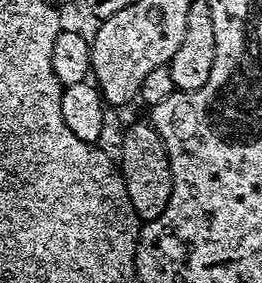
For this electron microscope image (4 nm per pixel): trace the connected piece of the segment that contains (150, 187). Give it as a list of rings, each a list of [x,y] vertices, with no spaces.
[[[146,121],[135,122],[123,134],[123,143],[117,154],[117,169],[123,175],[123,188],[127,193],[127,202],[136,219],[151,222],[165,212],[171,195],[171,170],[163,141]]]

